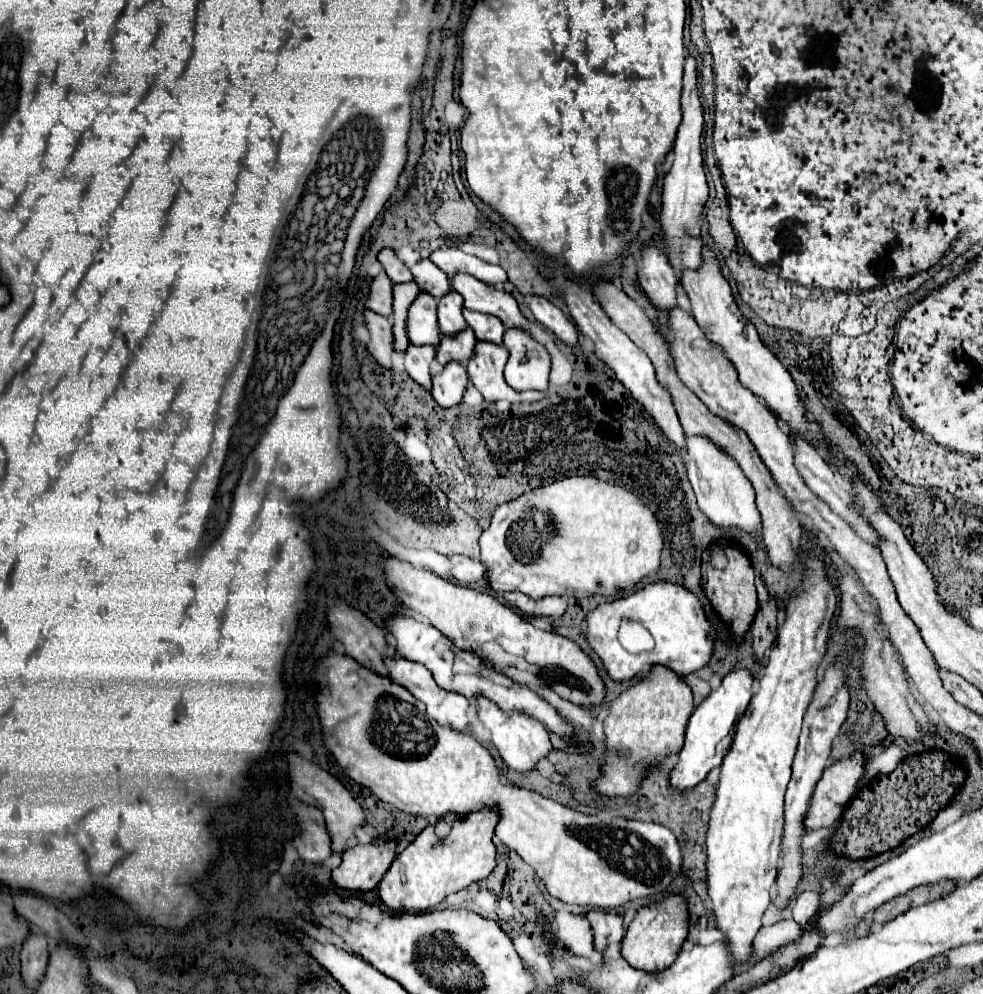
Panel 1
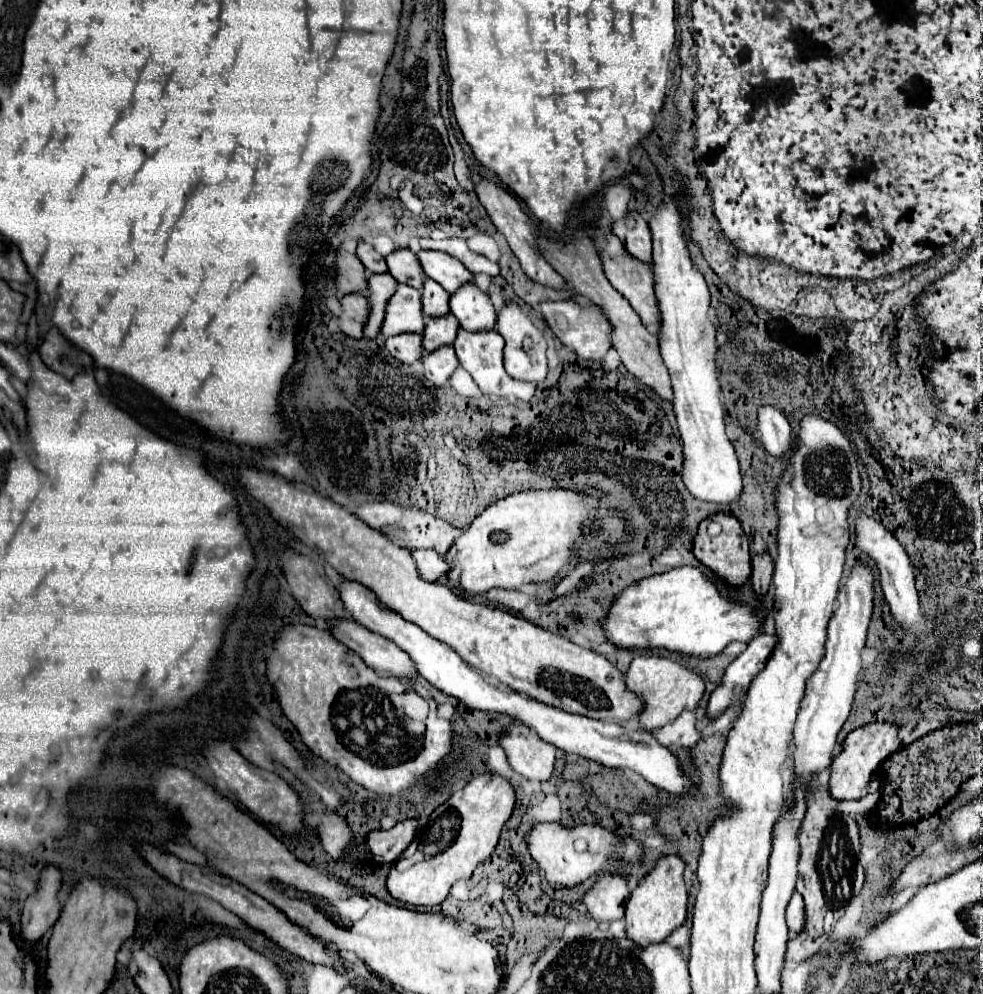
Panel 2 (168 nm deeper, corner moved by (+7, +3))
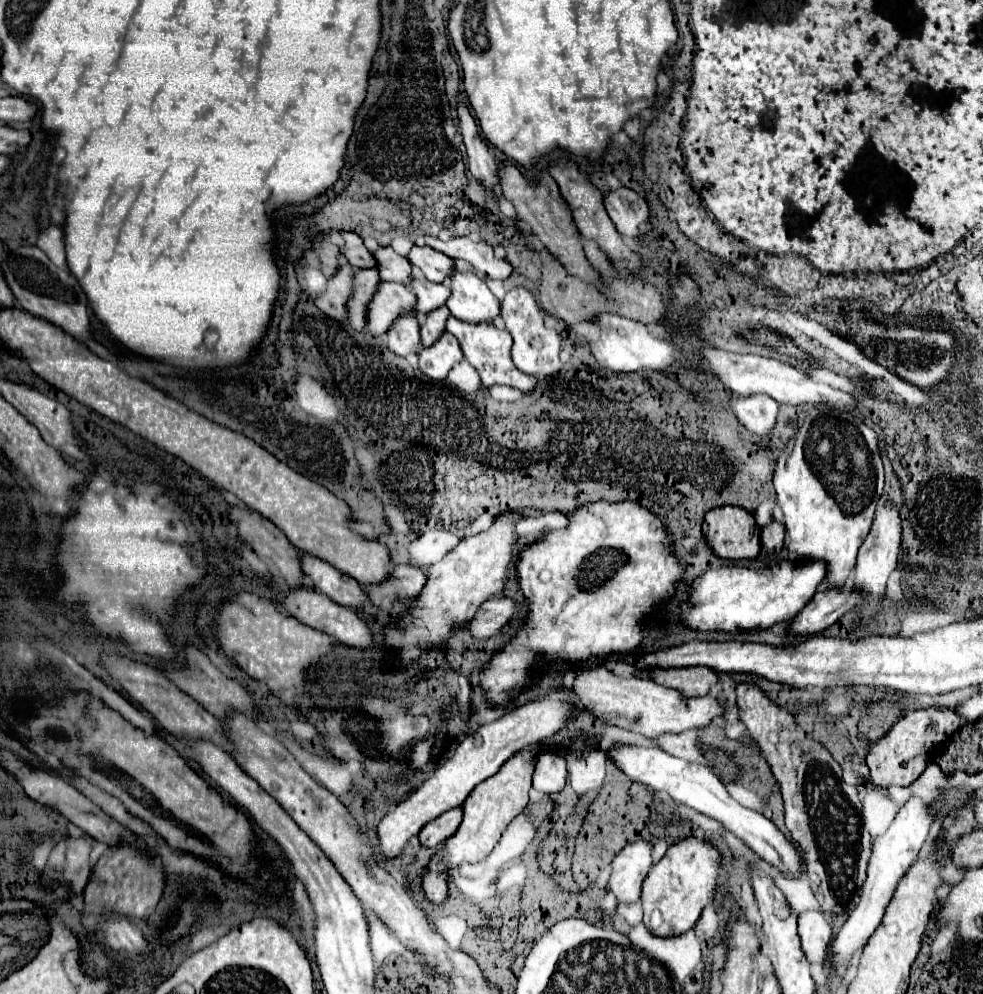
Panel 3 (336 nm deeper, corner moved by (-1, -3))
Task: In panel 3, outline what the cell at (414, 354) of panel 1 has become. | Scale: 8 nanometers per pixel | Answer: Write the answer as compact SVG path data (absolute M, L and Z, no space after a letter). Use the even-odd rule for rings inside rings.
M402 316L394 322L394 326L386 334L388 348L398 356L418 354L422 342L420 342L420 326L416 316Z

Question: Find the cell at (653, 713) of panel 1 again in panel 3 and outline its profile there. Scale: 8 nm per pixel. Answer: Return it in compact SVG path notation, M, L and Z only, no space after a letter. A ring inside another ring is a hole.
M686 666L686 668L652 668L650 678L656 684L664 684L682 692L682 696L706 696L714 684L718 684L718 674L706 666Z

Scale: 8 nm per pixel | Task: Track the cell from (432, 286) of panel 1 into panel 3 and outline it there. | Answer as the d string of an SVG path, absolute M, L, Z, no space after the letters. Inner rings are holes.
M386 246L386 248L376 250L374 258L378 260L378 272L380 272L382 280L410 286L410 282L414 278L412 276L412 264L404 256L396 254L390 246Z

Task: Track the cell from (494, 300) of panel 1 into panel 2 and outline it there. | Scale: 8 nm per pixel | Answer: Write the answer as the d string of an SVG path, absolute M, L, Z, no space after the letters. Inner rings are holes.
M420 250L416 252L416 256L420 260L424 274L436 280L450 294L458 290L464 282L472 280L472 274L466 270L466 266L456 258L452 258L450 254L438 250Z

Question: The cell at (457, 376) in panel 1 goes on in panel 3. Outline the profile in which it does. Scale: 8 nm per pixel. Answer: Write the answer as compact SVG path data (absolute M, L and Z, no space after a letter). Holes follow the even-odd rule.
M446 332L434 346L422 348L418 358L420 358L420 370L428 378L446 380L452 366L458 364L464 358L464 354L458 340L450 332Z

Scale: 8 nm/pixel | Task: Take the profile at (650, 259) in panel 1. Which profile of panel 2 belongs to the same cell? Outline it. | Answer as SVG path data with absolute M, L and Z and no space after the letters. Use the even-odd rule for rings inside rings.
M628 210L624 218L612 222L612 232L622 240L634 258L646 264L652 262L652 234L648 222L642 220L638 210Z

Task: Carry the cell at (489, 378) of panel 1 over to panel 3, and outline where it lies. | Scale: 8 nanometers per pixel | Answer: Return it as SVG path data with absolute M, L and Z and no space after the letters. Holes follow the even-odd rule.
M454 316L448 318L446 330L458 338L462 352L464 352L464 358L478 370L482 384L486 388L502 384L502 386L518 388L524 394L530 394L536 388L538 380L534 376L522 376L522 372L516 370L516 366L512 364L512 358L510 358L512 336L506 330L498 330L498 328L494 328L494 324L468 324L468 322L462 322Z

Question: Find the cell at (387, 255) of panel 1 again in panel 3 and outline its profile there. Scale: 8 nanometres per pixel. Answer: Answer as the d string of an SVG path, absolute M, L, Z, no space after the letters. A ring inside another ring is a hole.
M342 232L344 240L346 240L346 252L344 256L348 258L348 262L356 268L376 268L378 262L374 260L372 252L364 246L362 238L358 234L352 232Z

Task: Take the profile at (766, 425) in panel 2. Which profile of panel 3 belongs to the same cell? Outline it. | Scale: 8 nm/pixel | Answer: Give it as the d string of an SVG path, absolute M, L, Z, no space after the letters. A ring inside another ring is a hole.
M734 396L730 400L730 408L734 416L754 434L768 436L774 430L776 414L778 414L778 402L770 396L750 396L750 398L738 398Z

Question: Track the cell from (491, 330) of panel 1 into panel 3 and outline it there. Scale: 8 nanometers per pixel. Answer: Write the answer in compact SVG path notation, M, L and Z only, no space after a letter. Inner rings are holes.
M456 270L450 276L450 288L452 296L448 298L446 306L454 318L468 324L482 324L494 322L494 318L500 314L500 302L476 274Z

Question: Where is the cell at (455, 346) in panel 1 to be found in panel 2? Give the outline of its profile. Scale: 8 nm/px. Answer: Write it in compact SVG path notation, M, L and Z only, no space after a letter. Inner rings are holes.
M454 314L428 318L428 320L426 320L426 326L424 326L424 334L422 334L422 346L424 346L428 352L434 352L438 346L452 344L458 326L460 326L460 324L458 324L458 320L454 318Z

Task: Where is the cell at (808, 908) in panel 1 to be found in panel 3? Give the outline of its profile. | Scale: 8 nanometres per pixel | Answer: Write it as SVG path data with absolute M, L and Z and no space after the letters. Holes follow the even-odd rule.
M806 910L798 914L798 934L808 962L824 962L828 958L832 926L820 912Z

